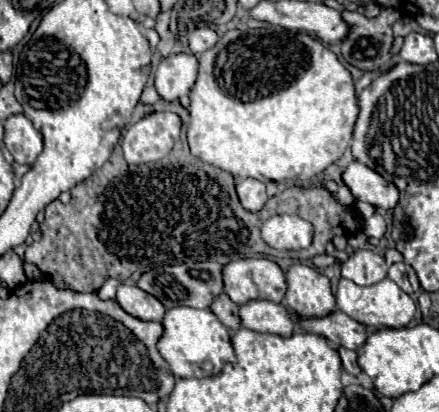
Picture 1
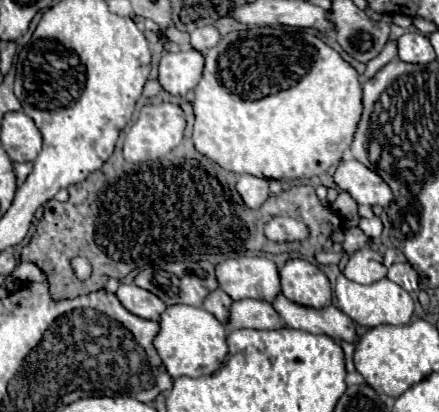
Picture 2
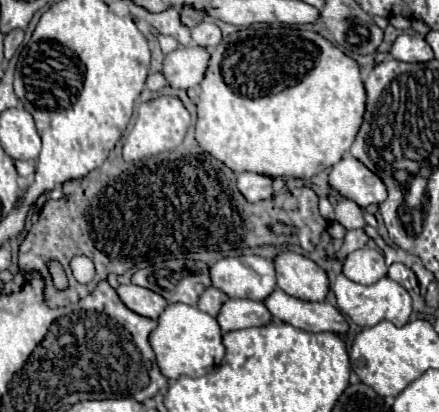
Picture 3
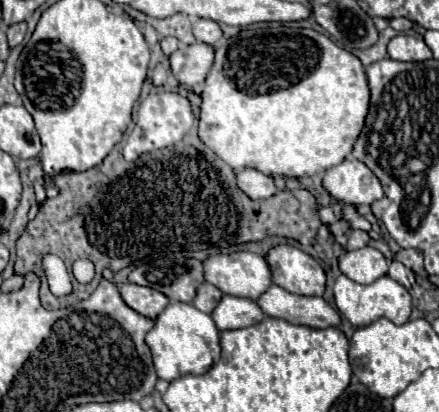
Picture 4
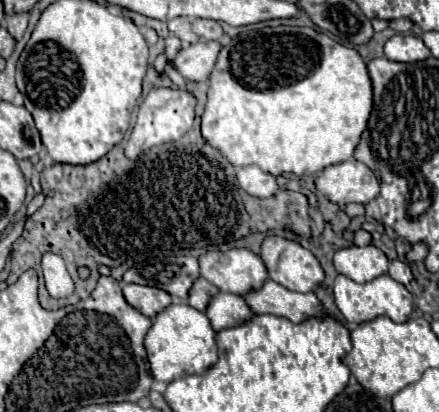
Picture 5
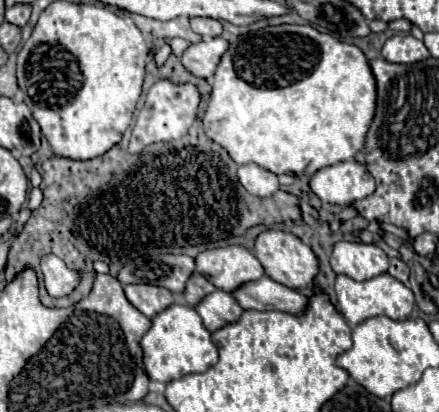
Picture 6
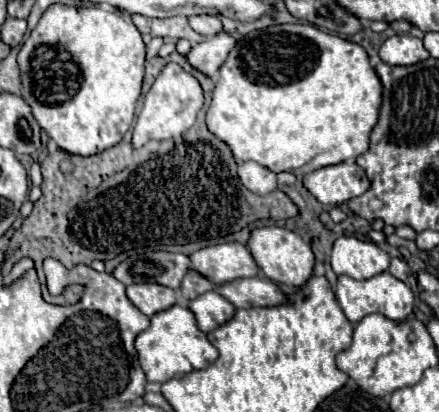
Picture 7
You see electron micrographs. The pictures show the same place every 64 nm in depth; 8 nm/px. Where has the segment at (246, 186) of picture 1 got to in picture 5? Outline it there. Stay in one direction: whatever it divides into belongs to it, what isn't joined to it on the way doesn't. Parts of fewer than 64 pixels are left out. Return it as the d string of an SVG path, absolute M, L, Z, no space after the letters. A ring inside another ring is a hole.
M256 166L240 168L236 172L236 178L238 178L238 184L242 186L242 190L246 190L250 196L256 196L256 198L270 198L278 190L276 178L272 174L262 172Z

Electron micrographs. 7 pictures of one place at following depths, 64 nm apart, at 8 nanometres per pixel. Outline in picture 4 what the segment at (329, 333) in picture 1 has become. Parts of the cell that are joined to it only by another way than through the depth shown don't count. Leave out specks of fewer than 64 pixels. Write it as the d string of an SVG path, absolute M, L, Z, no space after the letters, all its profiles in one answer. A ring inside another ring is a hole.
M272 284L260 298L258 306L272 318L282 318L296 326L310 328L336 328L340 326L340 314L324 298L290 294L284 288Z

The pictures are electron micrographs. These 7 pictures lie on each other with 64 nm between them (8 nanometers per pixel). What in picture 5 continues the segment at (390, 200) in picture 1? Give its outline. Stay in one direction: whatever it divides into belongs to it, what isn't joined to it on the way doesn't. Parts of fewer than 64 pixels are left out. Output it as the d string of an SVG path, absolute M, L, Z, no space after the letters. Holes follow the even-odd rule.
M356 158L324 168L316 178L316 186L328 200L340 206L350 202L368 204L380 194L380 184L374 172Z

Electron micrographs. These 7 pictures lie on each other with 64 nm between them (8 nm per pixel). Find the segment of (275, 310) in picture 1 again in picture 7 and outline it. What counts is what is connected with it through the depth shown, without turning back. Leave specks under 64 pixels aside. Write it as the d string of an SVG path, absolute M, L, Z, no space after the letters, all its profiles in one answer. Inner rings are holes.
M216 290L206 292L204 296L198 296L196 300L192 300L188 304L188 308L194 312L200 330L204 332L212 332L218 326L226 324L228 320L234 318L236 314L236 306L230 304L222 294L218 294Z

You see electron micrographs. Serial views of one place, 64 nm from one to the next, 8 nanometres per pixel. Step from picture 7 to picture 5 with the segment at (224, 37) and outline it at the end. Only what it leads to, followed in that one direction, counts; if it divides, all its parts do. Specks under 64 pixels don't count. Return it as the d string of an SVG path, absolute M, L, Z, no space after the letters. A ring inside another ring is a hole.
M196 42L182 46L176 54L174 68L184 76L188 82L206 82L220 52L218 42Z

